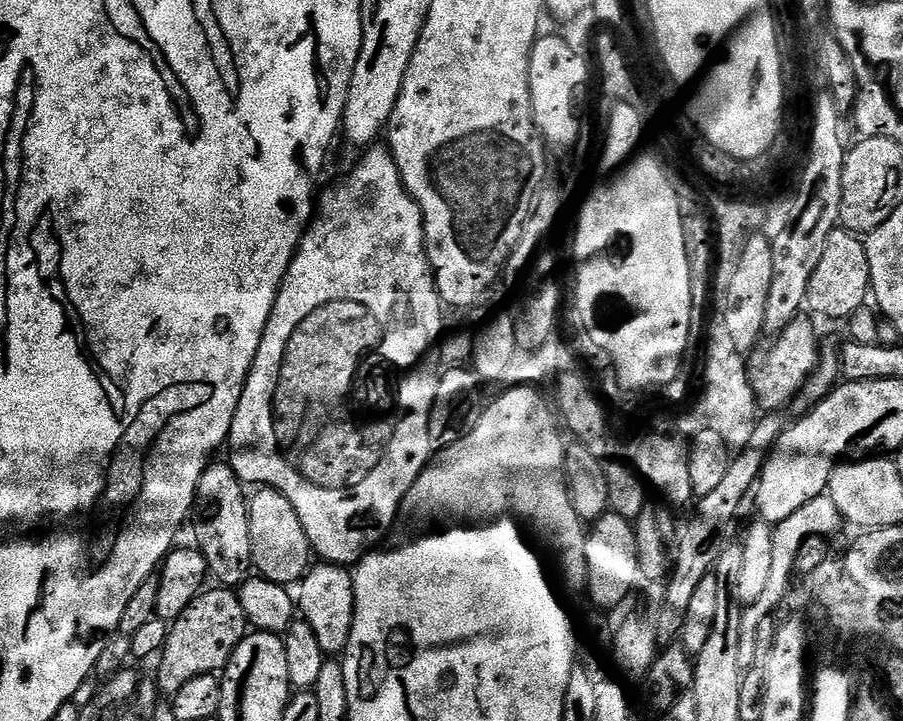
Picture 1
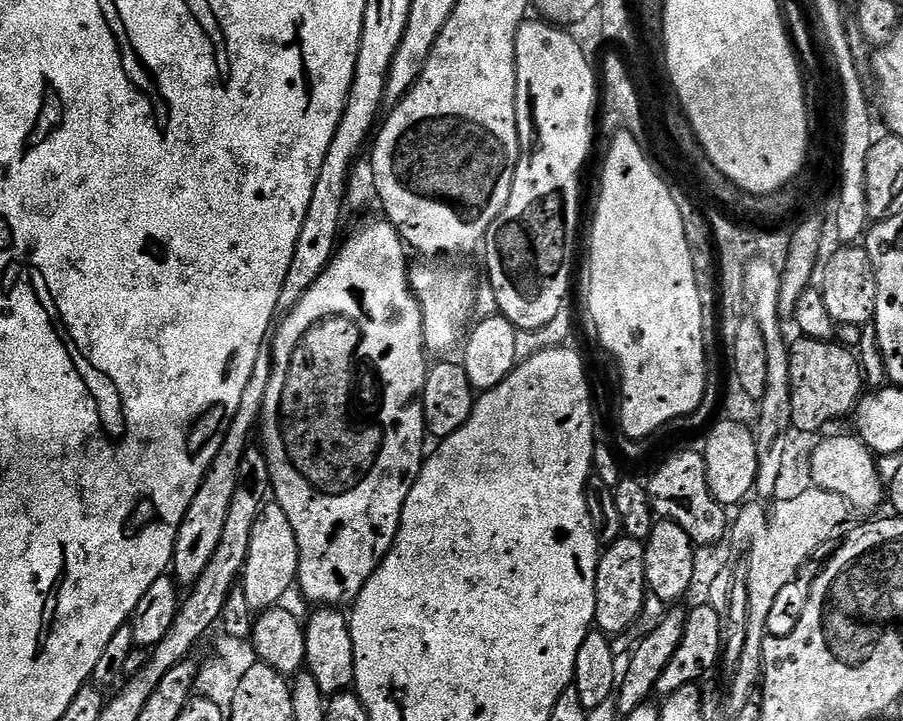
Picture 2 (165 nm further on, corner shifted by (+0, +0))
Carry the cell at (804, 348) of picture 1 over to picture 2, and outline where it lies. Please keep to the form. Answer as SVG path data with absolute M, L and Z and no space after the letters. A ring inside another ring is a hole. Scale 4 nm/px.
M800 338L791 345L790 351L790 378L792 379L793 398L793 429L819 433L819 428L827 426L831 420L840 420L843 416L851 417L855 413L857 404L862 399L866 383L864 373L861 371L861 361L855 351L841 346L838 342L826 340L809 340Z

